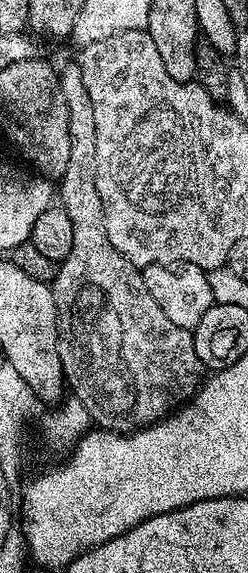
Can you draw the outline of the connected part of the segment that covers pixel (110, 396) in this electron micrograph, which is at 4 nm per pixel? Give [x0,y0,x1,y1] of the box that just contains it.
[52,63,204,434]

